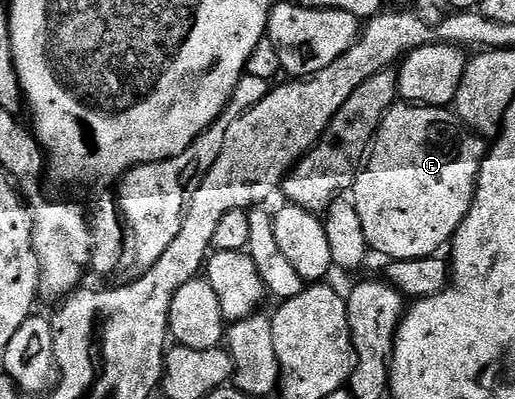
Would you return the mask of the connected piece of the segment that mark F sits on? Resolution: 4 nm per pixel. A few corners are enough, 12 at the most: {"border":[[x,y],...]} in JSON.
{"border":[[398,102],[351,189],[374,253],[438,255],[487,144]]}

